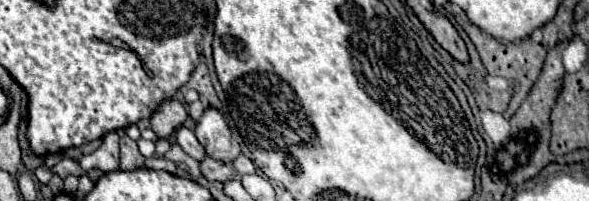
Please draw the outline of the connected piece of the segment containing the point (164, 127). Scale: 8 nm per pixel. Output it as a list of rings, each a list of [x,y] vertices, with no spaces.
[[[164,99],[150,117],[152,131],[158,135],[158,139],[168,139],[186,121],[186,117],[188,113],[178,99]]]

